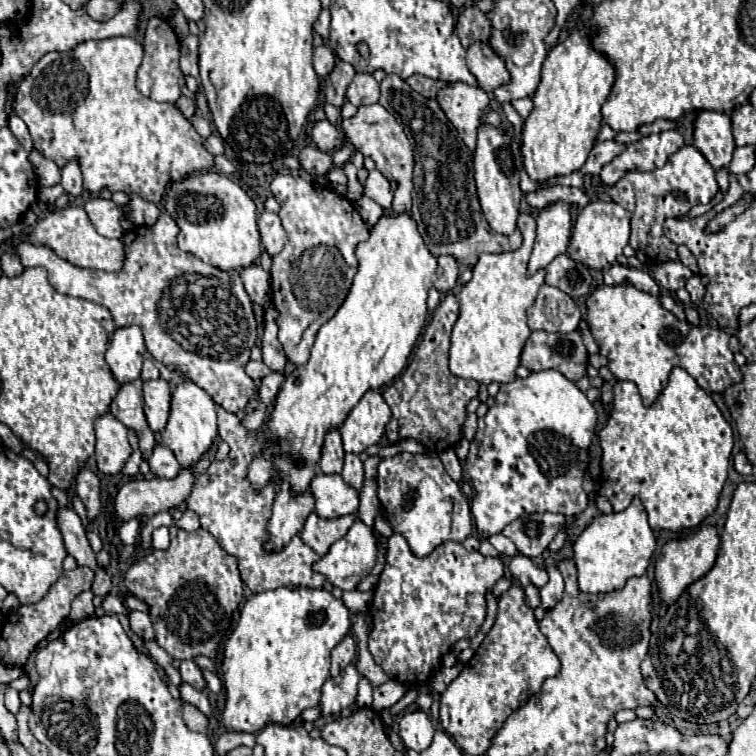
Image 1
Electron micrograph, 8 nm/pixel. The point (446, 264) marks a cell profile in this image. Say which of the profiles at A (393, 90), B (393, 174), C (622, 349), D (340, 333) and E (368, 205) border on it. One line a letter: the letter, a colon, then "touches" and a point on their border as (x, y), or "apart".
A: touches (452, 257)
B: apart
C: apart
D: touches (436, 271)
E: apart

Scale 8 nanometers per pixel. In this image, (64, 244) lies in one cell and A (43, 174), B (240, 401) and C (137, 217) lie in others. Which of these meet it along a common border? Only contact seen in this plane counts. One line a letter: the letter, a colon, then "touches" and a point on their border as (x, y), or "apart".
A: apart
B: touches (79, 265)
C: apart

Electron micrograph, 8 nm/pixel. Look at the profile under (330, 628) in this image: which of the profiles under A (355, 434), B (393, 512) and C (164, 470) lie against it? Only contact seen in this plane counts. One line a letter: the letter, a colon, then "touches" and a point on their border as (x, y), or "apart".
A: apart
B: apart
C: apart

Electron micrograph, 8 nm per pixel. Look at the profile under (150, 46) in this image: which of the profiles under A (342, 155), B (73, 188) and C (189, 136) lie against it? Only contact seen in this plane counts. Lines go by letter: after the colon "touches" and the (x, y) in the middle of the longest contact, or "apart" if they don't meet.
A: apart
B: apart
C: touches (135, 80)

